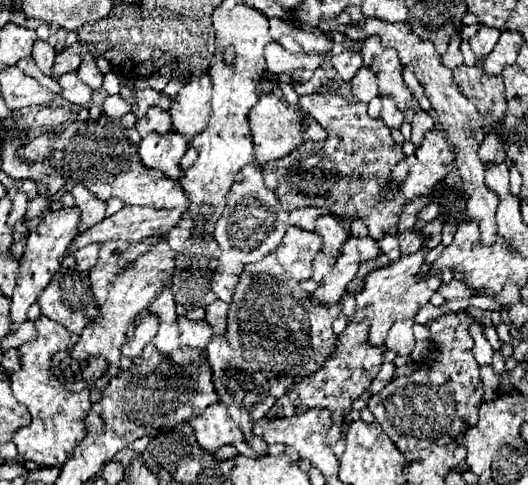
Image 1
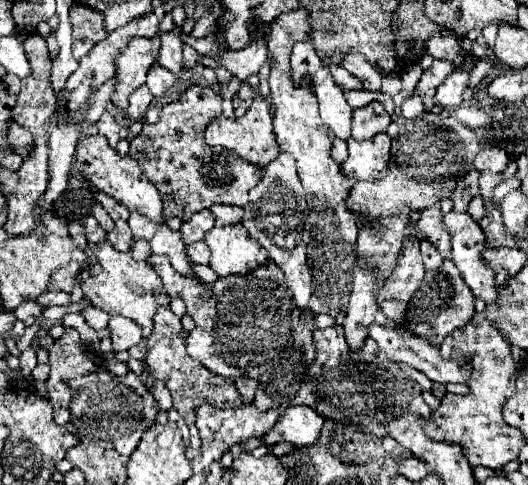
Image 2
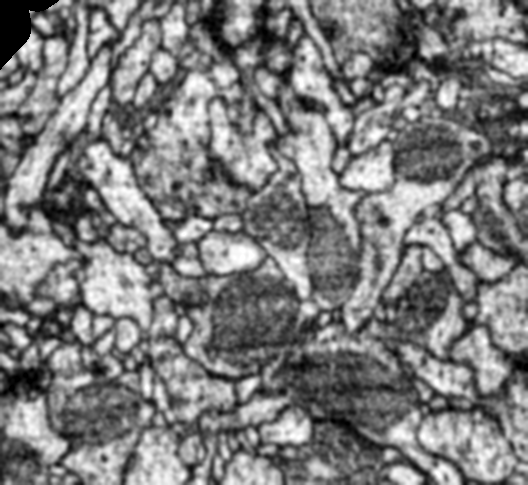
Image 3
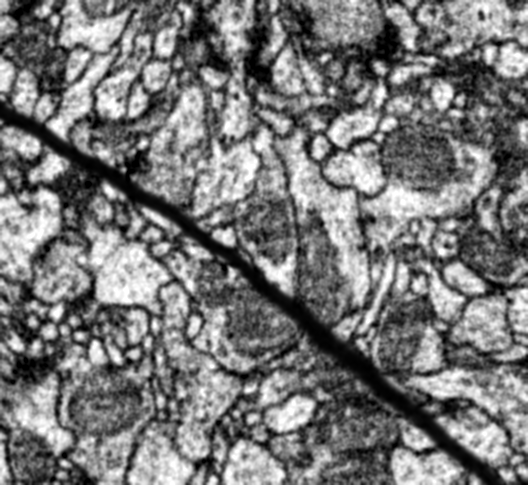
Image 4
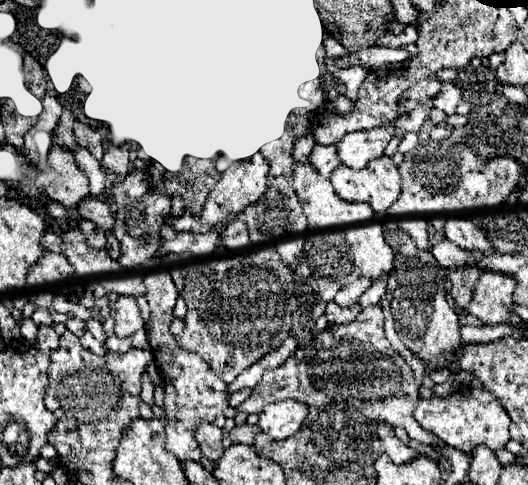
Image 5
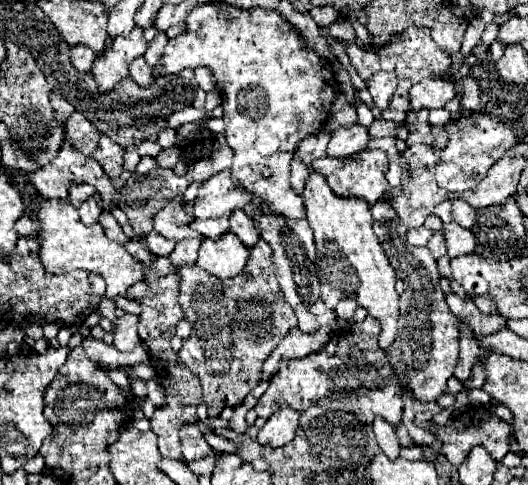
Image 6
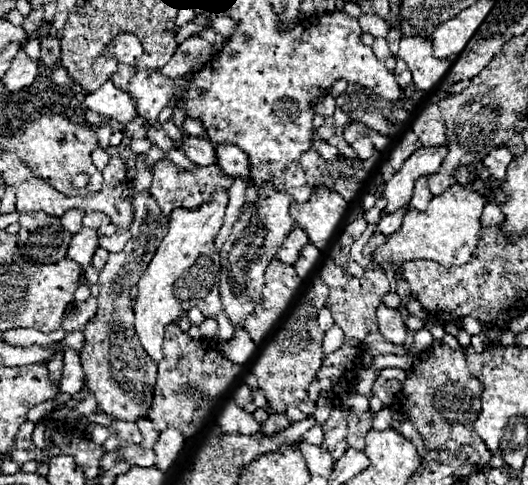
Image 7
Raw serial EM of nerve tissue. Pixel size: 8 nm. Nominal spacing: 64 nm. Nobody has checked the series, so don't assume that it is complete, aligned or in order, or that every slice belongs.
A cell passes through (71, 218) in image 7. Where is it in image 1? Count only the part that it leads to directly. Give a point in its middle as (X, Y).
(43, 251)

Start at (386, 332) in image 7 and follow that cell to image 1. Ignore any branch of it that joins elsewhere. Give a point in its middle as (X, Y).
(399, 339)

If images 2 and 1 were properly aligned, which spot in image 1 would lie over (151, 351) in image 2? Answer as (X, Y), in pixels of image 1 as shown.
(376, 355)

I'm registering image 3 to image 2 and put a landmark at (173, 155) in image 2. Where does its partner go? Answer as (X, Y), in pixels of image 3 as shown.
(170, 158)

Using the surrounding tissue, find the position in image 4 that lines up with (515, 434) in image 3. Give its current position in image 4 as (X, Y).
(513, 424)

